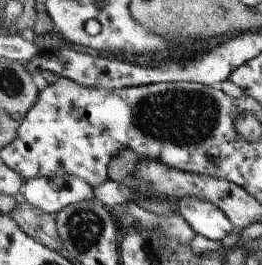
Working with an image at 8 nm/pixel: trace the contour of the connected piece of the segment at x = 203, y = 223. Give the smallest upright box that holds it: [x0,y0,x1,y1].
[177,195,235,240]

